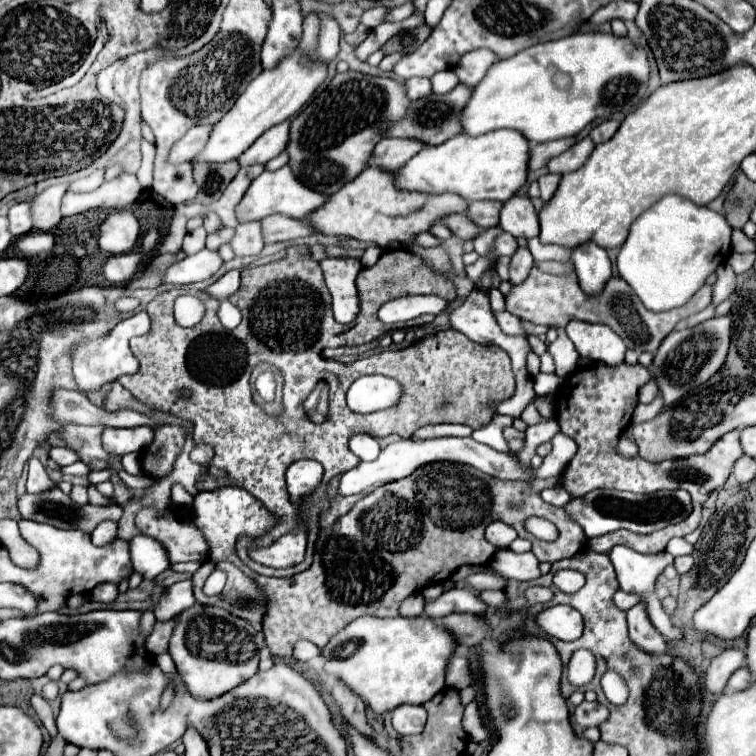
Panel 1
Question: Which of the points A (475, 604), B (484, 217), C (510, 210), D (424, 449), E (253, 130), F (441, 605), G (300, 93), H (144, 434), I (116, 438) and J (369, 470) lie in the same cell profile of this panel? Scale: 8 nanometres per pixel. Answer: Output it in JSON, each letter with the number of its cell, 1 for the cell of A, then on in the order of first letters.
{"A":1,"B":2,"C":3,"D":4,"E":5,"F":1,"G":5,"H":6,"I":6,"J":4}

